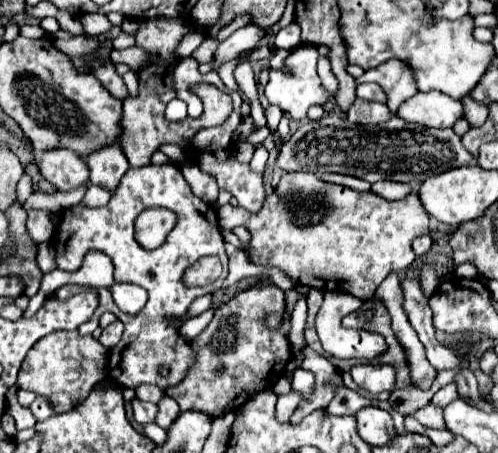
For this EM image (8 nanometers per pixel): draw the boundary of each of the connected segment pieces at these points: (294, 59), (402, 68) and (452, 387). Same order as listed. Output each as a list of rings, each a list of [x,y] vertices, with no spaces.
[[[302,43],[300,47],[294,49],[294,53],[290,53],[290,57],[286,59],[286,65],[290,67],[290,75],[280,73],[280,71],[270,71],[270,81],[264,89],[268,101],[272,105],[278,105],[282,111],[286,111],[288,115],[292,115],[292,119],[304,119],[306,111],[310,105],[316,103],[326,103],[328,101],[328,93],[320,83],[320,77],[316,73],[316,61],[318,61],[318,51],[314,45],[306,45]]]
[[[390,59],[388,63],[366,71],[362,77],[356,79],[356,83],[358,85],[360,83],[378,83],[388,97],[386,105],[392,113],[396,113],[400,103],[404,103],[406,99],[416,95],[412,69],[406,63],[400,63],[398,59]]]
[[[454,382],[442,387],[432,398],[431,403],[438,405],[442,408],[446,407],[449,403],[456,400],[458,397],[457,386]]]

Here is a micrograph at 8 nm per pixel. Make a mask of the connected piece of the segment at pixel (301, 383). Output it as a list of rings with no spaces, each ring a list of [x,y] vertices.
[[[298,367],[294,371],[294,381],[292,381],[292,389],[300,391],[304,395],[304,399],[308,399],[312,395],[312,389],[314,389],[314,375],[312,371],[306,371],[302,367]]]

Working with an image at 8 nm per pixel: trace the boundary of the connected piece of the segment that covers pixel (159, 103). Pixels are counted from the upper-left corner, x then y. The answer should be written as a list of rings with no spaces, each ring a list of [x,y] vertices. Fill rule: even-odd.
[[[148,19],[140,23],[140,29],[136,33],[136,45],[144,47],[150,55],[150,65],[142,71],[138,71],[138,97],[126,97],[122,103],[122,119],[120,119],[120,127],[122,127],[122,149],[124,155],[128,157],[132,167],[142,167],[150,163],[152,153],[162,145],[162,143],[177,144],[182,147],[190,147],[192,135],[198,131],[198,123],[191,117],[186,117],[182,121],[173,122],[164,119],[164,107],[166,103],[176,95],[174,87],[172,87],[172,67],[174,67],[174,59],[172,59],[172,49],[180,43],[182,35],[188,33],[190,27],[188,23],[182,23],[178,19]]]

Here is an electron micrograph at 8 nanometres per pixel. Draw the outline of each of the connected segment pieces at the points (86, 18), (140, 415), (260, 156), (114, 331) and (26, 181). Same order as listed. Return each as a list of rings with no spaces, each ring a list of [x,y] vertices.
[[[86,13],[82,15],[80,19],[82,27],[84,27],[84,33],[90,35],[90,37],[98,37],[102,33],[108,33],[110,31],[110,21],[106,15],[98,15],[98,13]]]
[[[134,397],[130,403],[132,403],[132,409],[134,409],[134,419],[138,423],[154,421],[154,417],[156,417],[156,405],[154,403],[144,403],[138,397]]]
[[[258,145],[258,147],[256,147],[256,153],[254,153],[254,157],[252,157],[250,163],[256,167],[256,171],[264,171],[266,161],[268,161],[268,151],[266,151],[262,145]]]
[[[116,319],[112,325],[108,325],[108,327],[102,331],[102,335],[100,335],[100,343],[102,343],[106,349],[112,349],[112,347],[120,341],[122,331],[124,331],[124,325],[122,325],[122,321]]]
[[[24,175],[16,187],[16,197],[18,197],[18,203],[24,203],[30,195],[34,193],[34,187],[32,187],[32,181],[28,175]]]

